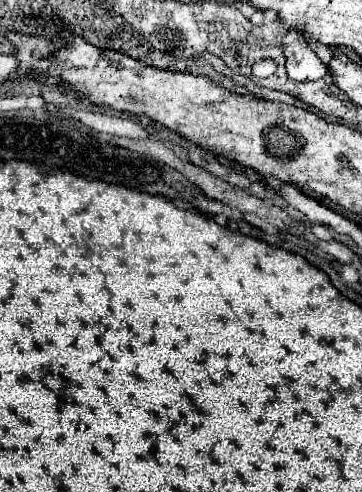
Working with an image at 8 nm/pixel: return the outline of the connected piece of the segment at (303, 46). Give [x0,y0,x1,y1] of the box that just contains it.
[285,39,331,81]

